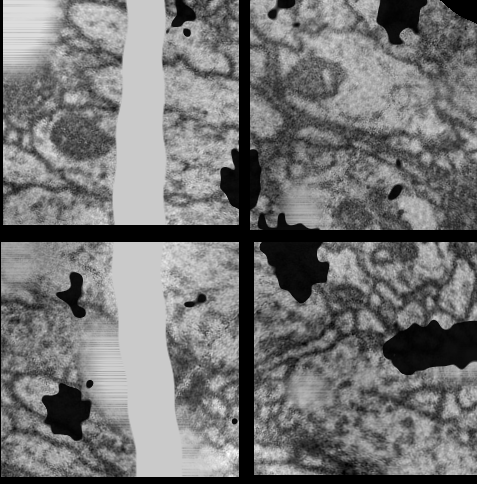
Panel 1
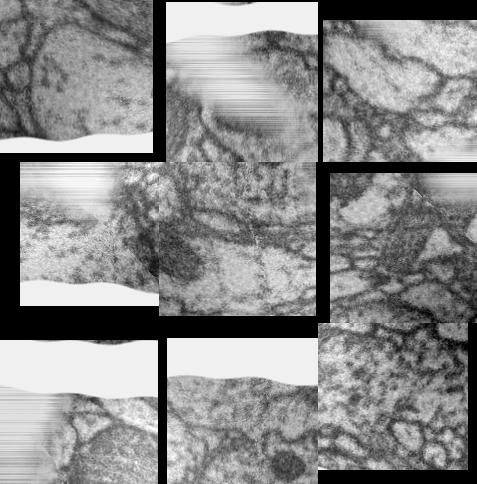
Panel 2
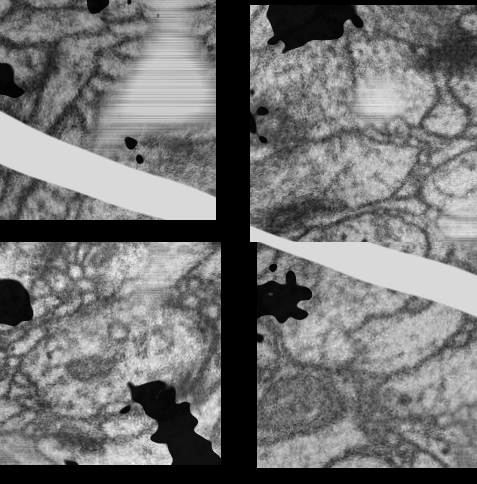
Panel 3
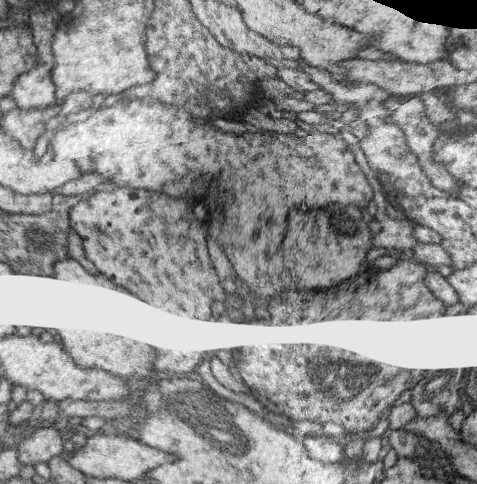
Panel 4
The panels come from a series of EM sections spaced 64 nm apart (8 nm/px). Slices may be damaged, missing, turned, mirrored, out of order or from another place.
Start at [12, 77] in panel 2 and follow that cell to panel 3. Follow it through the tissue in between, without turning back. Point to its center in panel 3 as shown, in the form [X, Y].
[396, 126]

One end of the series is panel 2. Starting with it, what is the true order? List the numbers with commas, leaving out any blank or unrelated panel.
2, 1, 4, 3

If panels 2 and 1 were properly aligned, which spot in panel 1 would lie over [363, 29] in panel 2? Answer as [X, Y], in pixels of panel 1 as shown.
[110, 60]

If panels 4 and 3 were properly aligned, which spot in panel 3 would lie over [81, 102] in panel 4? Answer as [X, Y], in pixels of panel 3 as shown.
[395, 131]

